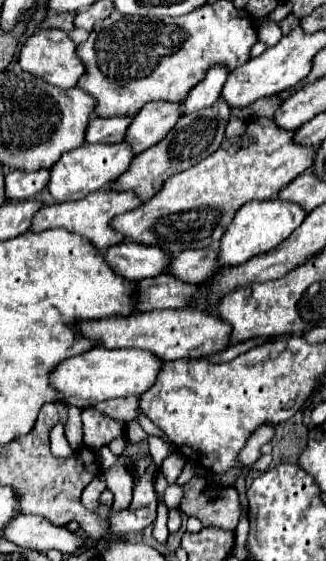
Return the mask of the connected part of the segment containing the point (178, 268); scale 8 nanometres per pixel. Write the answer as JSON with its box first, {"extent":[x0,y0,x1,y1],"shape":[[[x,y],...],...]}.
{"extent":[165,250,215,284],"shape":[[[185,250],[179,256],[169,260],[169,266],[165,274],[171,274],[173,278],[197,284],[203,282],[203,278],[209,278],[215,272],[215,250]]]}

